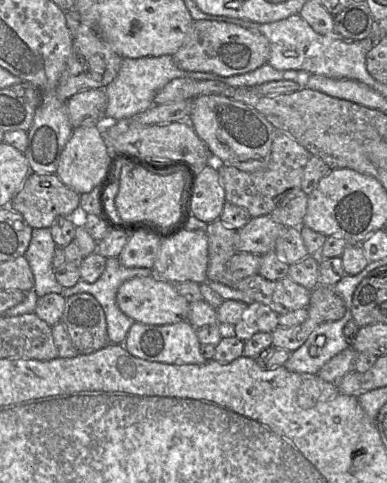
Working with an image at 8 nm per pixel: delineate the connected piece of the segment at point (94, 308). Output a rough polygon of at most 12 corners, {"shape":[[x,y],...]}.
{"shape":[[91,294],[66,298],[61,323],[80,354],[109,343]]}

